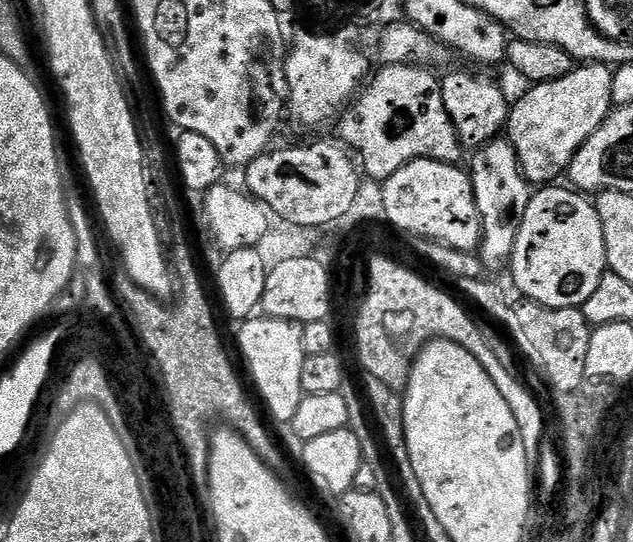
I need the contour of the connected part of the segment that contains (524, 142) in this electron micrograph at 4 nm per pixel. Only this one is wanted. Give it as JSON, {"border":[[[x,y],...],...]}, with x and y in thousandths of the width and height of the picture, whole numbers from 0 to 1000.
{"border":[[[932,116],[910,120],[894,142],[882,149],[848,153],[833,162],[836,168],[821,185],[807,192],[803,207],[799,255],[809,262],[815,290],[821,299],[821,317],[840,341],[872,341],[893,321],[904,293],[919,275],[919,268],[951,232],[970,203],[967,186],[967,131],[956,118]]]}

